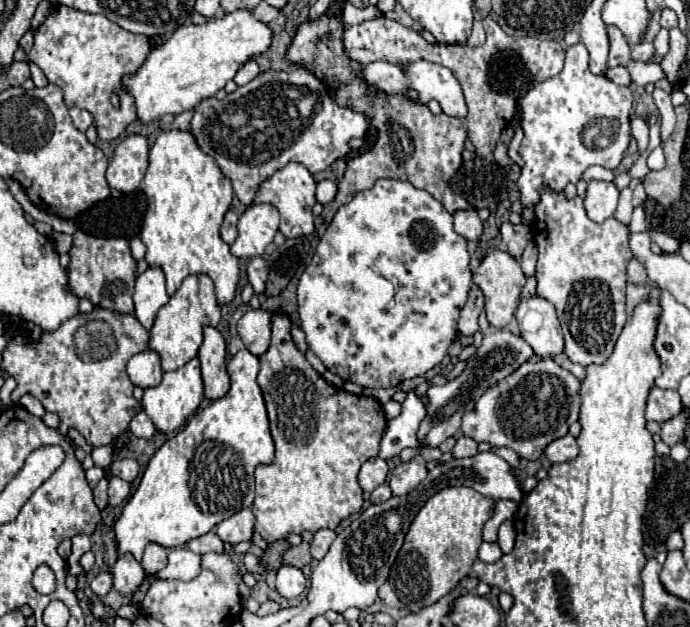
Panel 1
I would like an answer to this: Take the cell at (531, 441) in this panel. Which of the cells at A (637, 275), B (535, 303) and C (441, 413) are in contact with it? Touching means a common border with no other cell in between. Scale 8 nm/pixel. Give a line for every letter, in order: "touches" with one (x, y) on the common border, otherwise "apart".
A: apart
B: touches (548, 356)
C: touches (487, 391)

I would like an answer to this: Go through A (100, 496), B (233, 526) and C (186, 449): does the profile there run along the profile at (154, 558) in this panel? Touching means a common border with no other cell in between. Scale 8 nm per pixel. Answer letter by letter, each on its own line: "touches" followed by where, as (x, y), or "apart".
A: apart
B: apart
C: touches (148, 544)

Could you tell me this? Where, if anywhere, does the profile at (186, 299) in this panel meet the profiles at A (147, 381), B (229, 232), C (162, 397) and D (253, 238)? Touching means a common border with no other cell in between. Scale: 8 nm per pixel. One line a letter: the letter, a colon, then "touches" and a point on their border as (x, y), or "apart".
A: touches (158, 357)
B: apart
C: touches (180, 366)
D: apart

